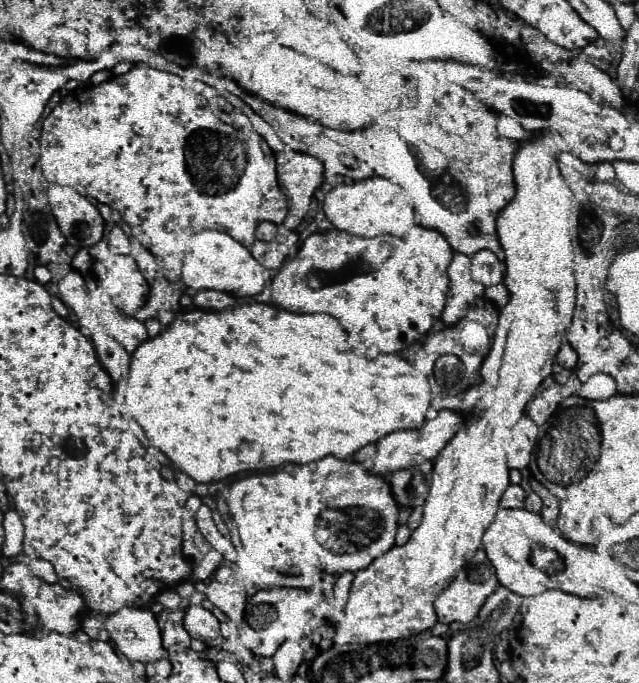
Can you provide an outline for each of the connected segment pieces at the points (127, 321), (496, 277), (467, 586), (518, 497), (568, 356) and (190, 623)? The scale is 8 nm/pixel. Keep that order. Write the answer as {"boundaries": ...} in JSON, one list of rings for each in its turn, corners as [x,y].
{"boundaries":[[[[103,308],[101,312],[101,324],[109,336],[113,336],[127,352],[135,352],[139,344],[147,342],[147,328],[143,322],[127,316],[119,316],[117,312],[111,312],[111,308]]],[[[481,250],[471,256],[471,276],[473,280],[491,286],[503,280],[503,272],[499,268],[497,256],[491,250]]],[[[477,550],[475,556],[471,560],[467,560],[467,572],[465,568],[461,568],[455,578],[435,596],[433,600],[433,608],[435,608],[435,618],[437,622],[445,622],[451,624],[455,620],[459,622],[469,622],[481,608],[481,604],[487,600],[487,596],[499,586],[499,582],[495,580],[495,570],[491,568],[491,562],[487,560],[483,550]]],[[[509,486],[499,502],[499,508],[521,508],[523,502],[523,490],[519,486]]],[[[565,342],[557,354],[557,364],[567,368],[567,370],[573,370],[577,366],[577,354],[573,352],[573,348]]],[[[191,604],[183,610],[183,628],[191,638],[203,642],[219,636],[219,620],[215,618],[215,614],[197,604]]]]}

